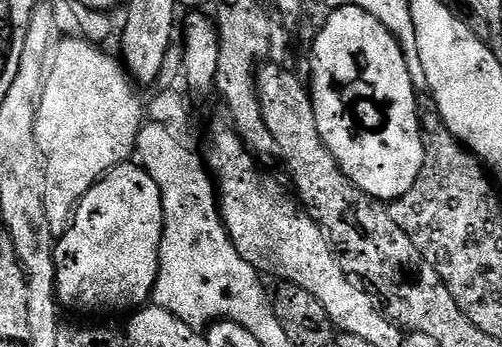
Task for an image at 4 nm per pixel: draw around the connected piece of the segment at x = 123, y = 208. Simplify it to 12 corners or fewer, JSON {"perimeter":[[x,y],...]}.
{"perimeter":[[118,164],[56,241],[57,299],[81,312],[150,303],[159,186]]}

